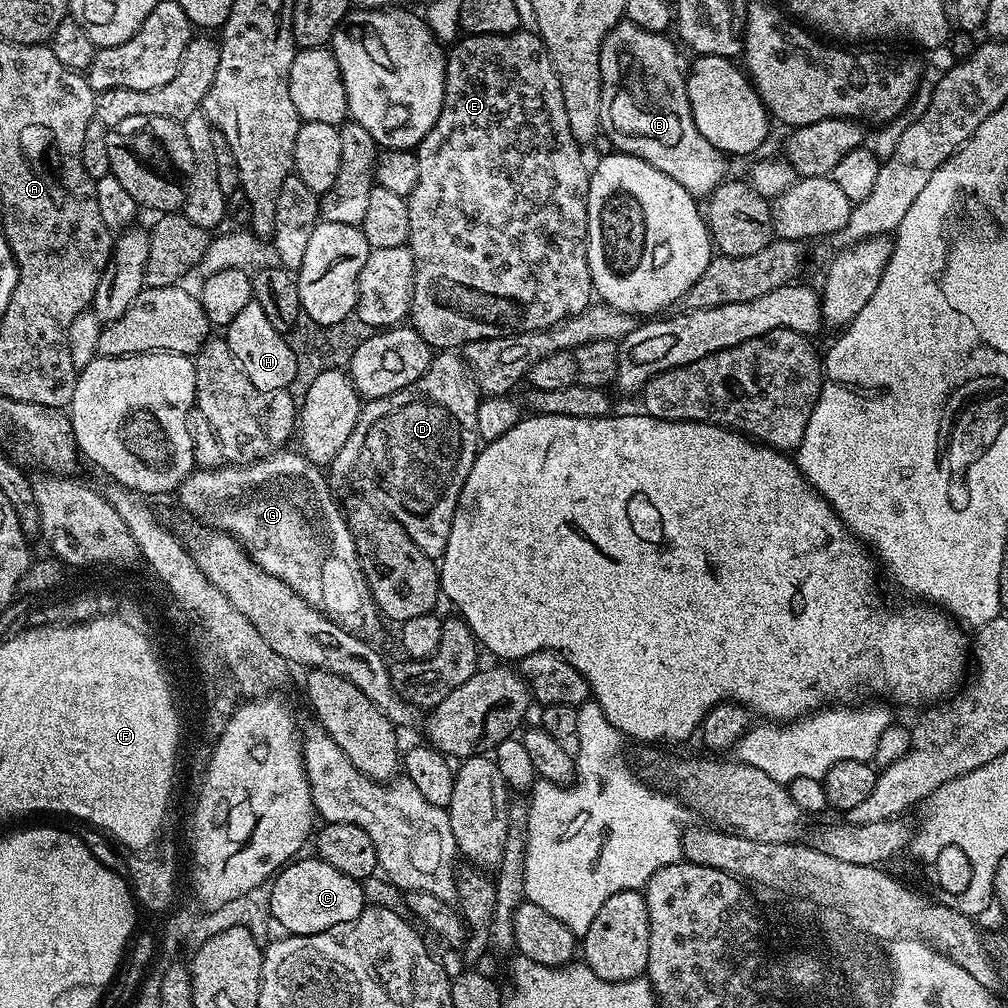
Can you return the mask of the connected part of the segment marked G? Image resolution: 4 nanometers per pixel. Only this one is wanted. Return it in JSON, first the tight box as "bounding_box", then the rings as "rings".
{"bounding_box":[178,450,378,634],"rings":[[[281,450],[278,452],[272,453],[270,456],[262,456],[252,461],[250,464],[228,464],[227,466],[221,466],[218,468],[201,468],[199,470],[193,470],[192,473],[190,473],[187,478],[185,478],[182,483],[180,483],[179,489],[178,489],[178,495],[180,495],[180,504],[182,507],[185,508],[186,511],[189,512],[192,516],[197,516],[198,519],[200,519],[199,523],[204,526],[211,526],[213,528],[220,529],[221,532],[229,532],[231,536],[236,537],[237,540],[240,541],[240,545],[248,551],[248,556],[252,561],[257,564],[258,566],[262,566],[262,570],[266,570],[270,574],[274,574],[274,578],[278,578],[282,582],[286,582],[286,586],[290,586],[295,592],[302,597],[303,600],[305,600],[310,606],[314,606],[316,609],[319,610],[320,613],[322,613],[323,616],[328,616],[332,619],[332,621],[336,624],[340,624],[343,626],[343,628],[348,629],[349,632],[354,632],[357,634],[364,634],[364,631],[367,630],[367,628],[372,628],[376,624],[376,620],[378,621],[378,609],[375,604],[372,603],[372,591],[368,589],[368,584],[364,581],[364,571],[360,568],[360,559],[358,558],[358,550],[356,549],[356,543],[354,542],[354,538],[350,534],[350,530],[348,529],[348,521],[346,519],[345,513],[342,511],[342,508],[339,508],[338,505],[336,505],[336,500],[334,497],[332,497],[332,492],[330,489],[328,489],[329,481],[326,479],[324,481],[324,476],[319,467],[317,465],[310,463],[304,455],[302,455],[299,451],[293,450],[293,452],[288,452],[289,450]]]}

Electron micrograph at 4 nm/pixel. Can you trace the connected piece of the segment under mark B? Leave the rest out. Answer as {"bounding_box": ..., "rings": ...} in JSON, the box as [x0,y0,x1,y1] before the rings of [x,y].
{"bounding_box":[600,22,726,198],"rings":[[[627,22],[615,24],[606,34],[606,38],[600,47],[600,85],[602,86],[600,131],[608,136],[615,151],[625,152],[631,156],[642,158],[642,162],[650,162],[650,166],[654,166],[654,170],[662,170],[662,174],[666,174],[666,178],[674,178],[674,182],[678,182],[678,186],[682,186],[687,192],[692,193],[693,197],[704,198],[717,188],[719,184],[724,183],[726,179],[726,173],[724,173],[724,156],[700,133],[703,131],[701,125],[696,123],[696,117],[692,111],[692,104],[688,100],[688,82],[685,69],[683,67],[680,69],[680,56],[676,53],[677,45],[675,43],[672,45],[667,40],[668,38],[667,35],[651,32],[650,30],[642,30],[640,26],[634,26]]]}

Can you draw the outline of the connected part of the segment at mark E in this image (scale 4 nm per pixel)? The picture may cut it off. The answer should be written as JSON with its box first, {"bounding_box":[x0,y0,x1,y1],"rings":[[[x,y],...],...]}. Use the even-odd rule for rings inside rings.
{"bounding_box":[406,30,594,350],"rings":[[[517,30],[510,34],[502,34],[501,36],[473,36],[468,34],[463,38],[457,39],[447,53],[444,65],[444,101],[442,102],[442,110],[438,114],[434,126],[426,134],[426,138],[422,138],[422,142],[414,151],[416,161],[418,162],[418,182],[414,182],[414,190],[406,198],[408,209],[410,210],[410,234],[408,235],[406,246],[412,251],[412,257],[414,258],[414,286],[412,287],[410,324],[411,327],[416,329],[417,334],[428,343],[429,348],[433,350],[460,350],[463,349],[464,345],[475,340],[485,340],[495,336],[513,336],[519,332],[537,332],[543,328],[554,326],[566,318],[582,314],[582,310],[590,307],[594,300],[590,266],[588,265],[588,177],[590,168],[589,165],[584,165],[584,160],[580,157],[580,152],[582,152],[581,145],[577,144],[574,134],[570,134],[570,118],[566,118],[566,102],[562,102],[562,86],[558,82],[558,74],[554,70],[546,46],[536,32]]]}

